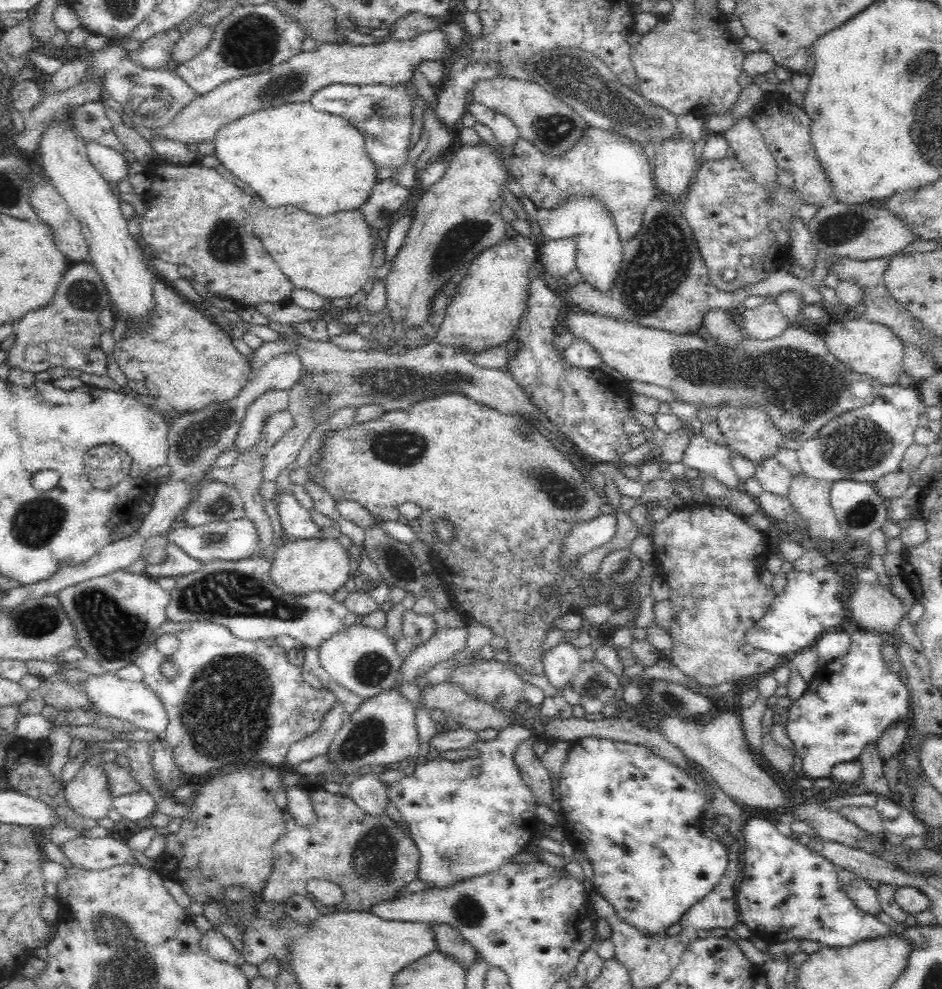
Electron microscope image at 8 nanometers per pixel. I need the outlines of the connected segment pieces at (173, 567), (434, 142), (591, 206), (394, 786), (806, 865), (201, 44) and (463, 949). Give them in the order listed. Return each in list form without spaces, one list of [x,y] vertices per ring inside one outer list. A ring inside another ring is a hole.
[[[172,541],[166,543],[166,556],[163,562],[159,564],[150,564],[146,568],[146,574],[153,579],[159,579],[163,576],[180,577],[183,575],[197,572],[204,563],[190,557],[184,552],[180,545]]]
[[[424,105],[423,125],[424,130],[426,130],[429,135],[429,144],[424,152],[420,154],[418,160],[412,164],[418,174],[428,166],[431,160],[437,160],[440,154],[442,154],[442,151],[446,151],[453,142],[453,137],[450,136],[446,128],[442,127],[440,120],[433,112],[433,107]]]
[[[523,193],[521,196],[516,196],[516,200],[524,206],[524,210],[530,214],[532,219],[538,221],[542,234],[547,236],[549,240],[572,238],[572,236],[577,238],[575,268],[582,272],[581,278],[602,292],[612,288],[614,276],[618,276],[618,270],[622,264],[623,247],[618,228],[614,225],[614,217],[606,209],[606,205],[597,199],[597,196],[591,194],[566,196],[566,200],[556,204],[557,208],[554,209],[538,208],[537,204],[534,204]]]
[[[518,724],[501,728],[495,738],[476,738],[476,740],[472,742],[470,750],[478,752],[476,755],[457,761],[440,758],[426,760],[425,764],[416,766],[412,775],[405,775],[400,781],[391,783],[391,787],[388,789],[388,798],[394,802],[396,808],[400,811],[401,817],[406,822],[407,828],[409,829],[411,840],[414,842],[414,845],[416,845],[418,853],[420,853],[418,862],[418,879],[426,883],[428,888],[448,888],[454,885],[459,885],[462,881],[497,871],[503,864],[510,863],[510,858],[516,856],[519,852],[526,850],[535,836],[539,834],[538,824],[540,820],[536,810],[536,807],[539,804],[537,803],[537,800],[535,800],[530,787],[520,776],[520,771],[518,771],[518,767],[516,767],[516,763],[514,763],[514,759],[512,759],[514,748],[516,748],[522,740],[526,740],[532,732],[532,729]],[[472,766],[480,766],[481,772],[478,776],[472,776],[470,773],[470,768],[472,768]]]
[[[751,817],[743,832],[742,877],[737,887],[737,911],[752,935],[766,940],[770,945],[797,937],[803,940],[818,940],[821,945],[826,946],[850,946],[860,940],[892,932],[878,917],[858,909],[846,895],[843,889],[845,885],[838,884],[838,870],[830,860],[800,844],[795,836],[780,834],[774,822],[760,817]]]
[[[200,24],[193,26],[176,41],[170,54],[170,60],[178,66],[194,58],[202,49],[206,48],[212,34],[214,34],[214,27],[208,28]]]
[[[429,924],[432,931],[434,931],[434,943],[440,952],[444,952],[453,956],[466,969],[476,958],[477,950],[449,924]]]

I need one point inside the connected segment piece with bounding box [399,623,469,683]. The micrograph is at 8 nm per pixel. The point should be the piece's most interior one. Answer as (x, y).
(447, 642)

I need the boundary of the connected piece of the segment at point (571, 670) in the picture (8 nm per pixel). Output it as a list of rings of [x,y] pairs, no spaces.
[[[569,642],[559,643],[544,651],[544,675],[557,689],[562,689],[564,684],[576,678],[581,662],[578,657],[578,648]]]

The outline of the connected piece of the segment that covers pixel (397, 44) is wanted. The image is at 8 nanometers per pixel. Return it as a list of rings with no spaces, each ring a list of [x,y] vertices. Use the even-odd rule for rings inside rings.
[[[438,29],[422,32],[422,34],[418,34],[418,36],[410,38],[410,40],[389,38],[388,41],[383,41],[382,36],[380,36],[373,38],[369,44],[352,44],[347,41],[320,43],[311,51],[302,50],[297,55],[291,56],[286,62],[277,64],[275,69],[230,80],[229,82],[220,84],[207,94],[198,95],[170,124],[166,124],[164,127],[156,127],[155,129],[160,136],[180,141],[185,145],[197,144],[202,142],[202,140],[214,143],[218,128],[222,128],[223,125],[264,108],[277,108],[282,104],[311,101],[311,96],[318,92],[318,90],[325,88],[328,84],[412,85],[412,68],[419,66],[419,62],[422,62],[422,60],[440,61],[440,58],[448,50],[449,46],[446,43],[443,31]]]

